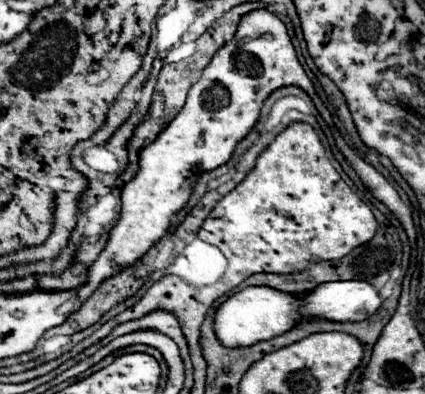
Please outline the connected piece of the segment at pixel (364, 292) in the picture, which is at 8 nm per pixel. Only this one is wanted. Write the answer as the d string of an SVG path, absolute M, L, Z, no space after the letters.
M362 280L348 282L326 282L304 298L294 298L290 294L278 292L266 286L248 286L234 296L230 296L214 316L214 332L218 340L228 346L252 346L262 340L270 340L288 332L300 318L326 318L334 322L358 322L370 318L382 304L378 292Z

